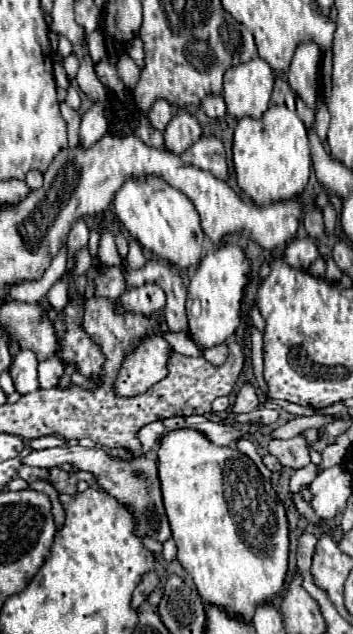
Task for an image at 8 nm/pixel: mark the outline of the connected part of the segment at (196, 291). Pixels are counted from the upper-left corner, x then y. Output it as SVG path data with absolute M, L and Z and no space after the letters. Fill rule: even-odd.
M221 245L213 253L205 255L193 273L187 287L187 319L189 335L199 349L211 349L225 343L239 325L241 297L249 281L251 263L237 245Z

